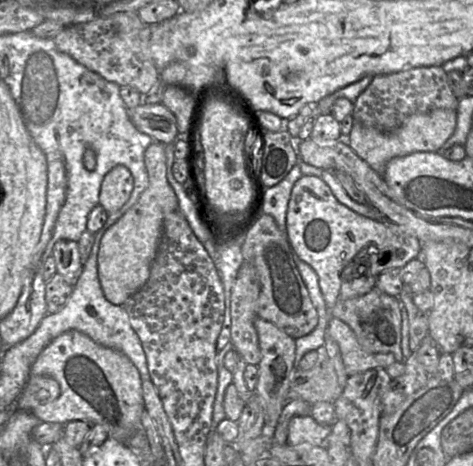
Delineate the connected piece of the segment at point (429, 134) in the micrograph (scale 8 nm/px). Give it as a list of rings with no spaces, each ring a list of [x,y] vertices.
[[[443,108],[413,114],[398,129],[387,133],[365,127],[354,119],[350,133],[350,147],[373,170],[383,176],[387,163],[395,157],[406,156],[415,152],[438,152],[455,131],[456,123],[457,110]]]

